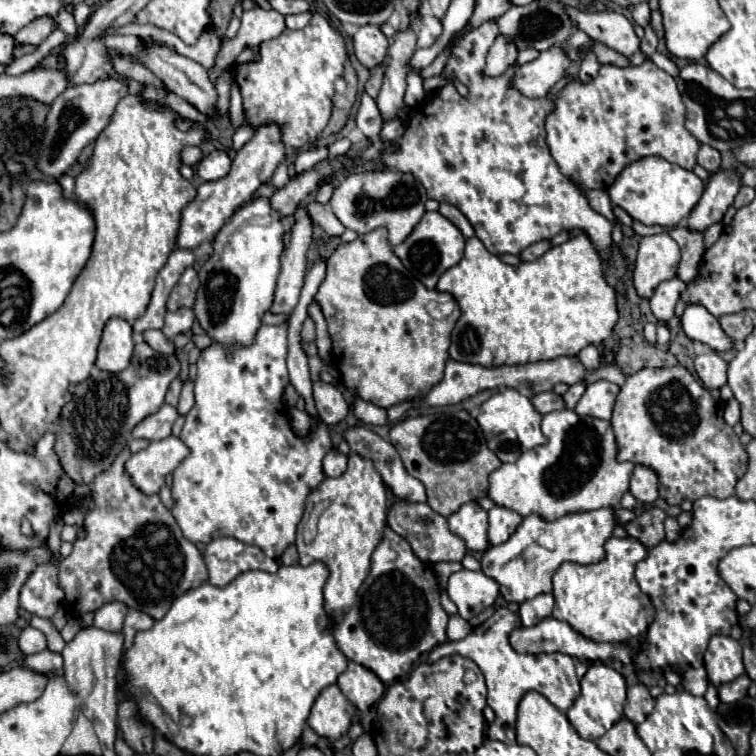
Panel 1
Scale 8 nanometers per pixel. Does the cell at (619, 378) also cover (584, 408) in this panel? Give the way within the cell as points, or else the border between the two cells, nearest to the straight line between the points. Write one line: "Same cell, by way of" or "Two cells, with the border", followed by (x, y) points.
Two cells, with the border (586, 386), (590, 386), (599, 380), (608, 380), (608, 382), (617, 384), (620, 388)

